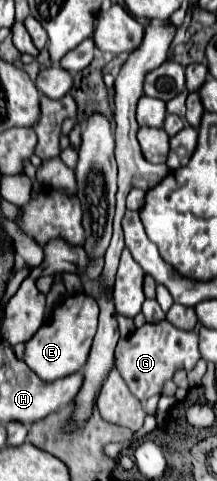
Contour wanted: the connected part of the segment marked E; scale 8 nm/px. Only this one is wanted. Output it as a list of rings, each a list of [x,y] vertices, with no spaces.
[[[76,294],[66,298],[62,304],[54,308],[54,318],[46,322],[34,336],[32,340],[26,342],[26,354],[24,362],[38,374],[42,380],[52,382],[64,376],[70,376],[86,364],[92,338],[96,334],[98,326],[98,304],[94,298],[86,294]]]

